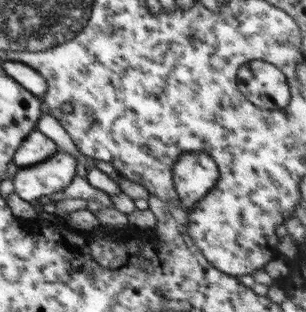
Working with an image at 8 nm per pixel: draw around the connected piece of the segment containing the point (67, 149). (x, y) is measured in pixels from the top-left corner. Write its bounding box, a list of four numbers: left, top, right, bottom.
[35,111,95,169]

